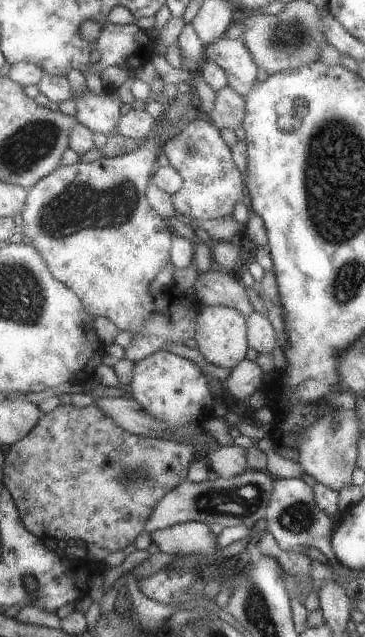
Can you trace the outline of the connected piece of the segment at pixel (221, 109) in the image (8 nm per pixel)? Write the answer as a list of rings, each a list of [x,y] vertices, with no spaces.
[[[225,85],[216,91],[214,106],[205,116],[217,128],[234,128],[241,126],[243,121],[243,100],[234,90]]]

